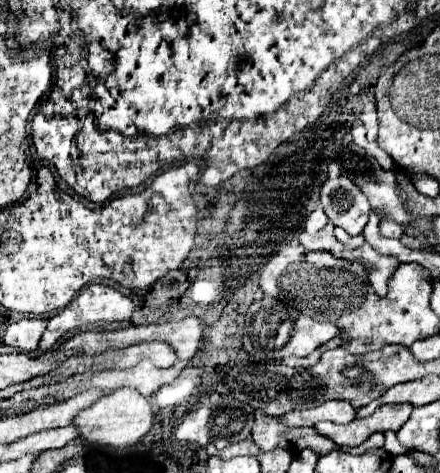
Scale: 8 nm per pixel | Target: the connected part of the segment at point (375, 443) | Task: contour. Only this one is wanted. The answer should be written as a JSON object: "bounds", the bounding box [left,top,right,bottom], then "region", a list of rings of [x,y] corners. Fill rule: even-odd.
{"bounds":[343,434,385,454],"region":[[[373,434],[371,438],[367,438],[363,444],[359,444],[357,448],[343,448],[343,450],[347,450],[349,454],[363,454],[363,452],[367,452],[367,450],[371,450],[371,448],[383,448],[383,444],[385,444],[385,438],[383,438],[383,434]]]}

